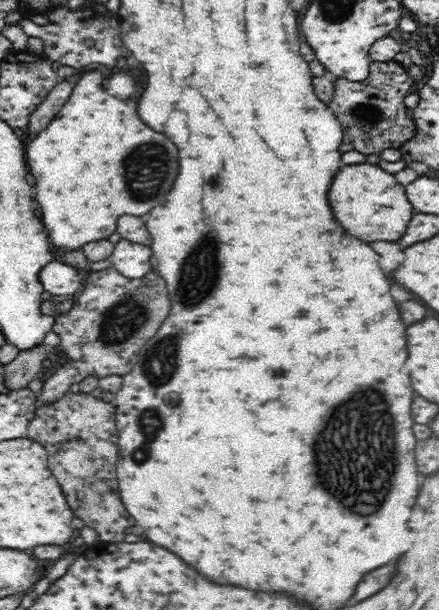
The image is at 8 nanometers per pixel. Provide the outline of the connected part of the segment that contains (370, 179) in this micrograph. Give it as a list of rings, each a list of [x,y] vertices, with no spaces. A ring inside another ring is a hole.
[[[368,163],[344,165],[333,181],[330,187],[330,207],[338,223],[348,233],[366,243],[398,241],[404,235],[415,207],[406,196],[406,187],[396,180],[394,174]]]

